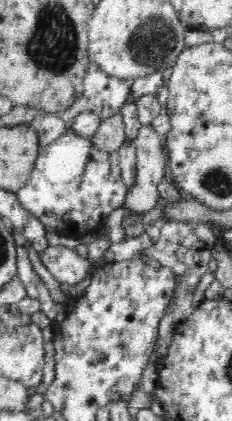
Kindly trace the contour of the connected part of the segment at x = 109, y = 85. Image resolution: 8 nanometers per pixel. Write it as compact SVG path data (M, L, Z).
M90 65L84 76L84 92L73 108L63 112L60 117L71 131L75 118L89 112L102 119L119 114L121 107L131 96L131 83L126 79L115 78Z

